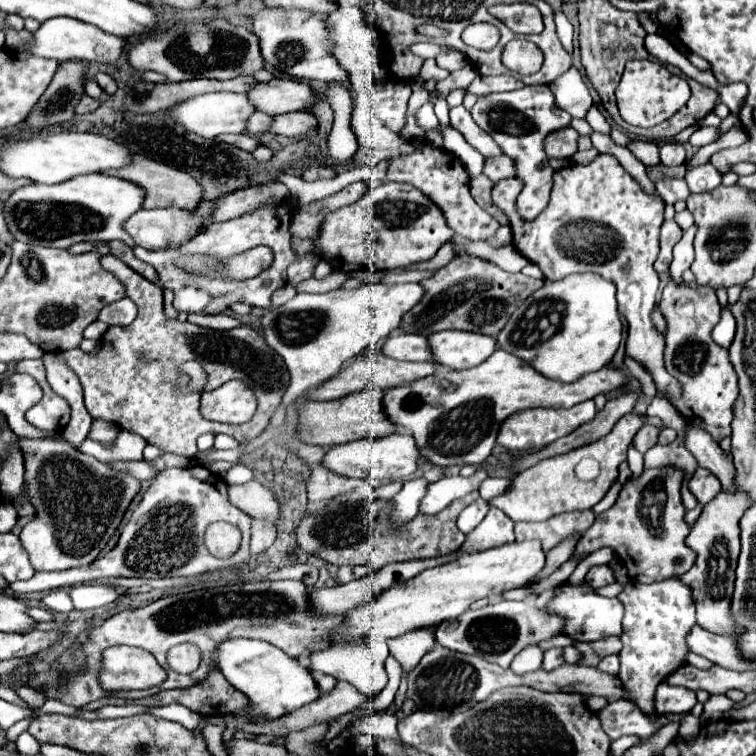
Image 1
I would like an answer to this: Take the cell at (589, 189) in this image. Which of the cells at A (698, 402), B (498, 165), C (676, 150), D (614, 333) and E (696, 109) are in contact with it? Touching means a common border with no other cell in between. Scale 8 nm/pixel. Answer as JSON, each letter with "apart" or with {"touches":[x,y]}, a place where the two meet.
{"A":{"touches":[669,372]},"B":{"touches":[503,178]},"C":"apart","D":{"touches":[596,274]},"E":"apart"}

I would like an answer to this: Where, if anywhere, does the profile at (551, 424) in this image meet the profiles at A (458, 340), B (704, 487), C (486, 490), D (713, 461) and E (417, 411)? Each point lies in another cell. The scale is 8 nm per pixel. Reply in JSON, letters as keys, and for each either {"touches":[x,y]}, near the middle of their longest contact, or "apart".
{"A":"apart","B":"apart","C":"apart","D":"apart","E":{"touches":[533,408]}}

